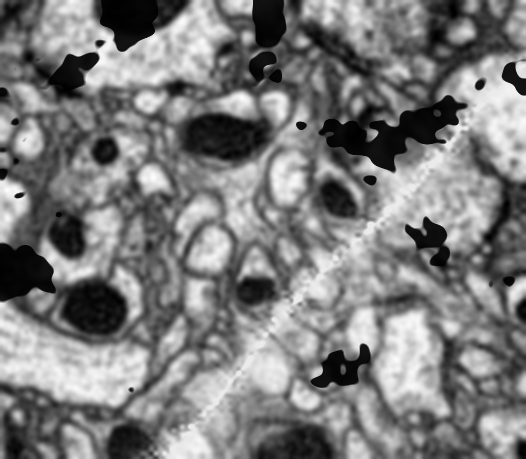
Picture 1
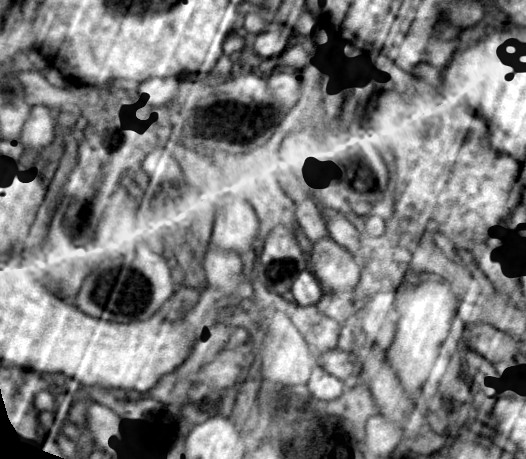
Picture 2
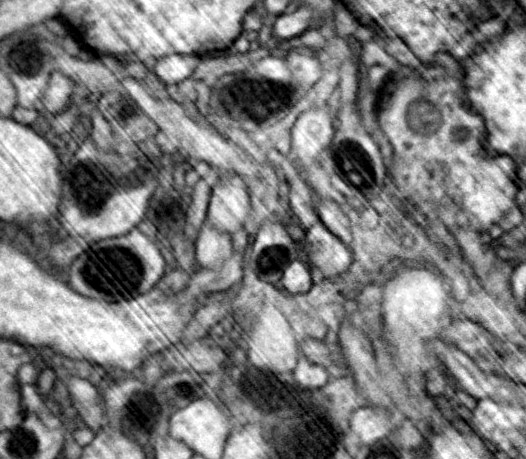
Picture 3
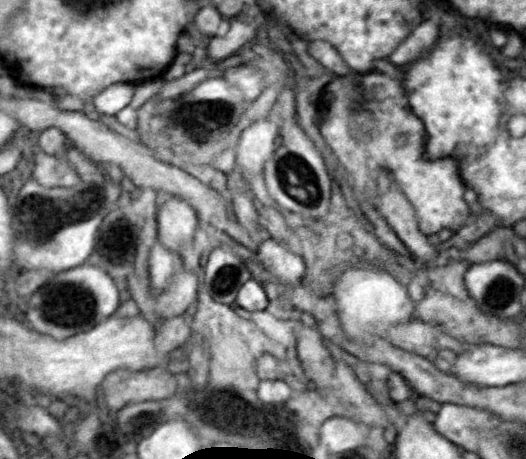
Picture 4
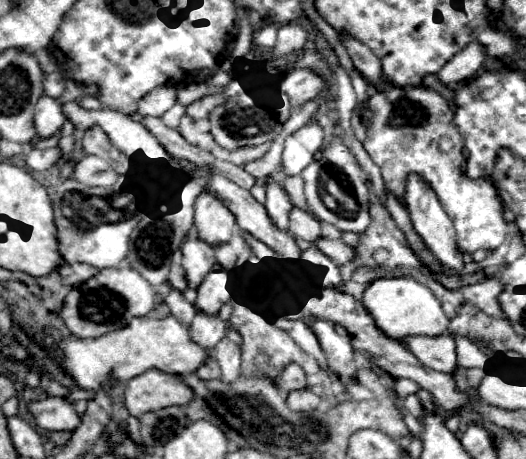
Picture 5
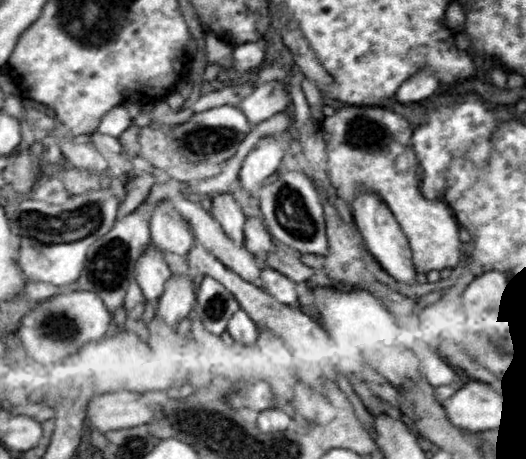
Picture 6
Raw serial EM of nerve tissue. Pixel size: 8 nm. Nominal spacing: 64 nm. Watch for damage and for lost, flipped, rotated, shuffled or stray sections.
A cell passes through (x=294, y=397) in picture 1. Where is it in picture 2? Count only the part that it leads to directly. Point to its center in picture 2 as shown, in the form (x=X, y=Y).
(x=327, y=388)

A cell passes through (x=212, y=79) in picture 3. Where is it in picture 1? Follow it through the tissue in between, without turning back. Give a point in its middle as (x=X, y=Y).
(x=179, y=105)

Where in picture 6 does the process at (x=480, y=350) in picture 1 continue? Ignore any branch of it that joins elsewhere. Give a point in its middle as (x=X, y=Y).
(x=398, y=368)

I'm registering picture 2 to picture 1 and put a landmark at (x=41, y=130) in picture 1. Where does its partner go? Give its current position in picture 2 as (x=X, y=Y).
(x=49, y=121)

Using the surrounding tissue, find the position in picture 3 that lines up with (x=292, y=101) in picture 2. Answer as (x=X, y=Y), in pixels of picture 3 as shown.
(x=308, y=83)

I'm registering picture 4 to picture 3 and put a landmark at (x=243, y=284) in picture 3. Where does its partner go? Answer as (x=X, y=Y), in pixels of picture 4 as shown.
(x=198, y=308)

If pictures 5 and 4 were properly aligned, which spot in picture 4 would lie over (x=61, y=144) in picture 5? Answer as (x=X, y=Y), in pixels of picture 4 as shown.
(x=20, y=147)

